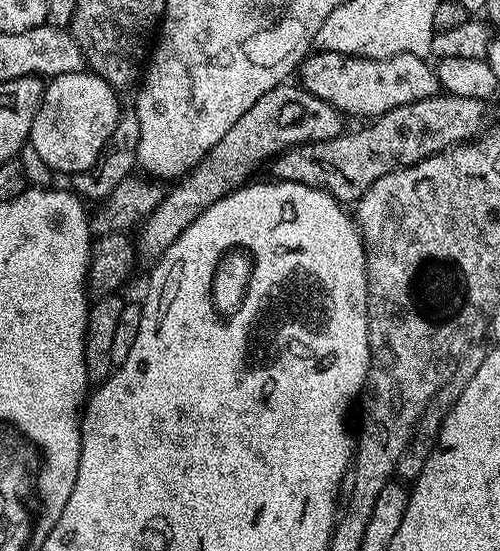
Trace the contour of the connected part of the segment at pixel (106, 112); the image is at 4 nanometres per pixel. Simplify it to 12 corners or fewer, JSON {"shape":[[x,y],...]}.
{"shape":[[88,69],[52,76],[28,144],[91,170],[123,114]]}

